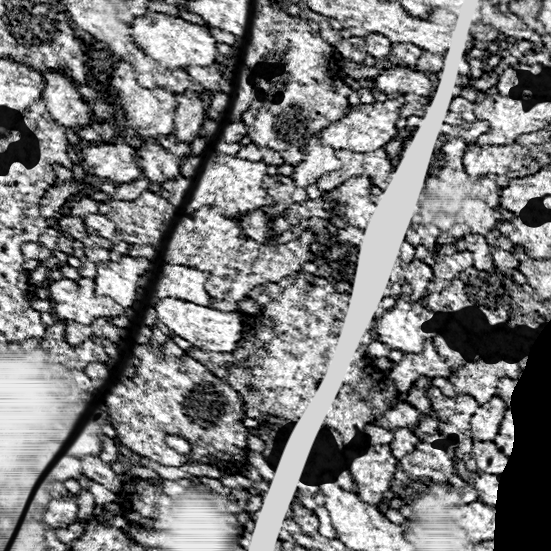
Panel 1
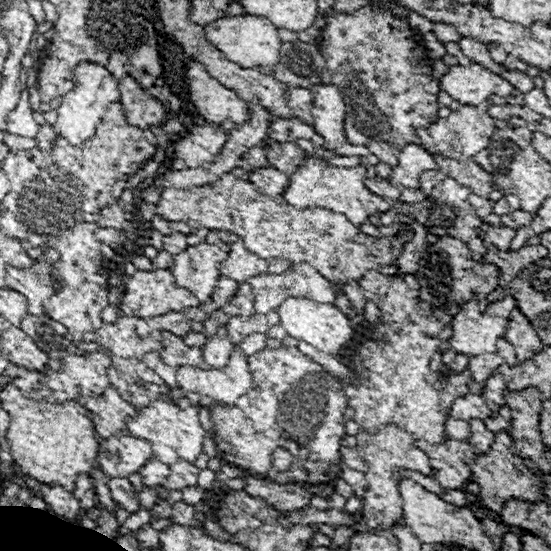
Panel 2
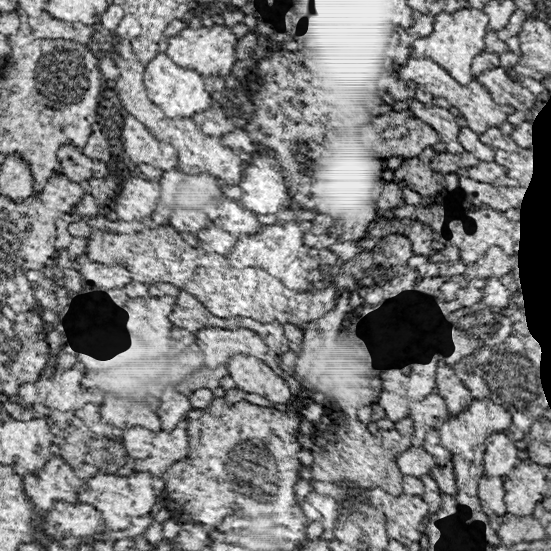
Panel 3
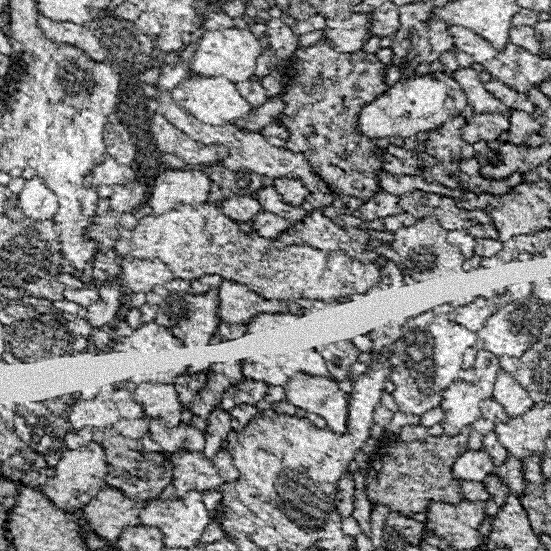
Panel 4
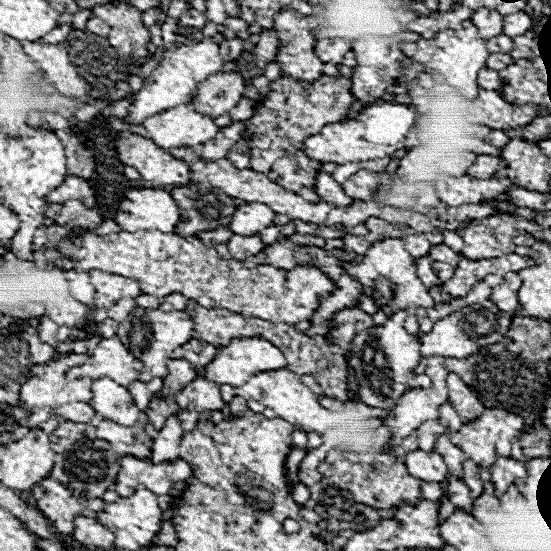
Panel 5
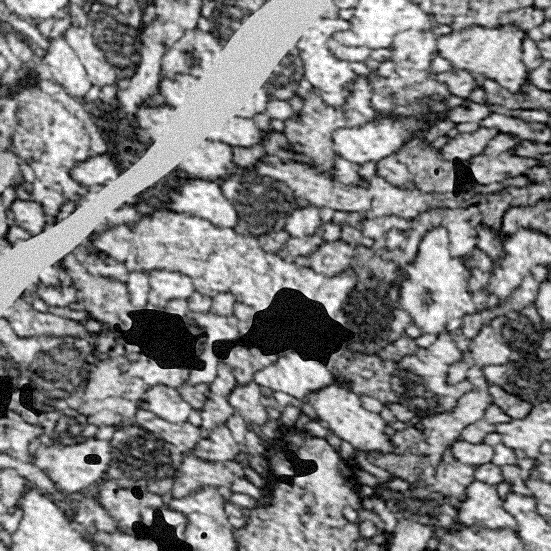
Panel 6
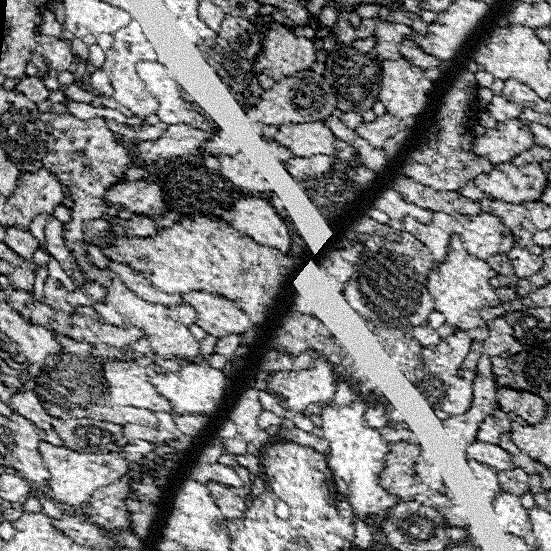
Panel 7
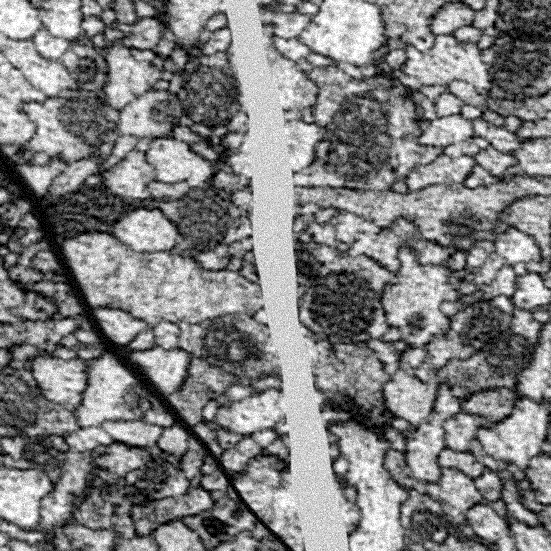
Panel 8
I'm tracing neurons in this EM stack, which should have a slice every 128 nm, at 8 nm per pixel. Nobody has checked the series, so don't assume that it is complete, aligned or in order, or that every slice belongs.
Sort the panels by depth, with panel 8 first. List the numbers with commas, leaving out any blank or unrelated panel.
8, 7, 6, 5, 4, 3, 2, 1

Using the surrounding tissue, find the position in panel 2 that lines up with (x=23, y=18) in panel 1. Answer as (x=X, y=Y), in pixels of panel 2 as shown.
(x=107, y=13)

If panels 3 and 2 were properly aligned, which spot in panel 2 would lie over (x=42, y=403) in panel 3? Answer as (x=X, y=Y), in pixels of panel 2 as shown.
(x=102, y=346)

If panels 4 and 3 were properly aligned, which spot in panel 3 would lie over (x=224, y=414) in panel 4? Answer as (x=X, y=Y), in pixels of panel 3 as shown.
(x=182, y=405)

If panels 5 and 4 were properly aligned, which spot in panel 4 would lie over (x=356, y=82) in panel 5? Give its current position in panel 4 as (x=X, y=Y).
(x=387, y=57)

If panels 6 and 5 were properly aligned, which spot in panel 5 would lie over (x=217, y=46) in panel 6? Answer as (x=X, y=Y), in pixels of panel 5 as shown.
(x=226, y=92)

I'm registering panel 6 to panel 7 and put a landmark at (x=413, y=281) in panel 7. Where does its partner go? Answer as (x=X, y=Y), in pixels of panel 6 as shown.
(x=390, y=309)

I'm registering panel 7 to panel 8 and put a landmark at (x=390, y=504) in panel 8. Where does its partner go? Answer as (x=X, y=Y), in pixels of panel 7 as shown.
(x=385, y=520)

